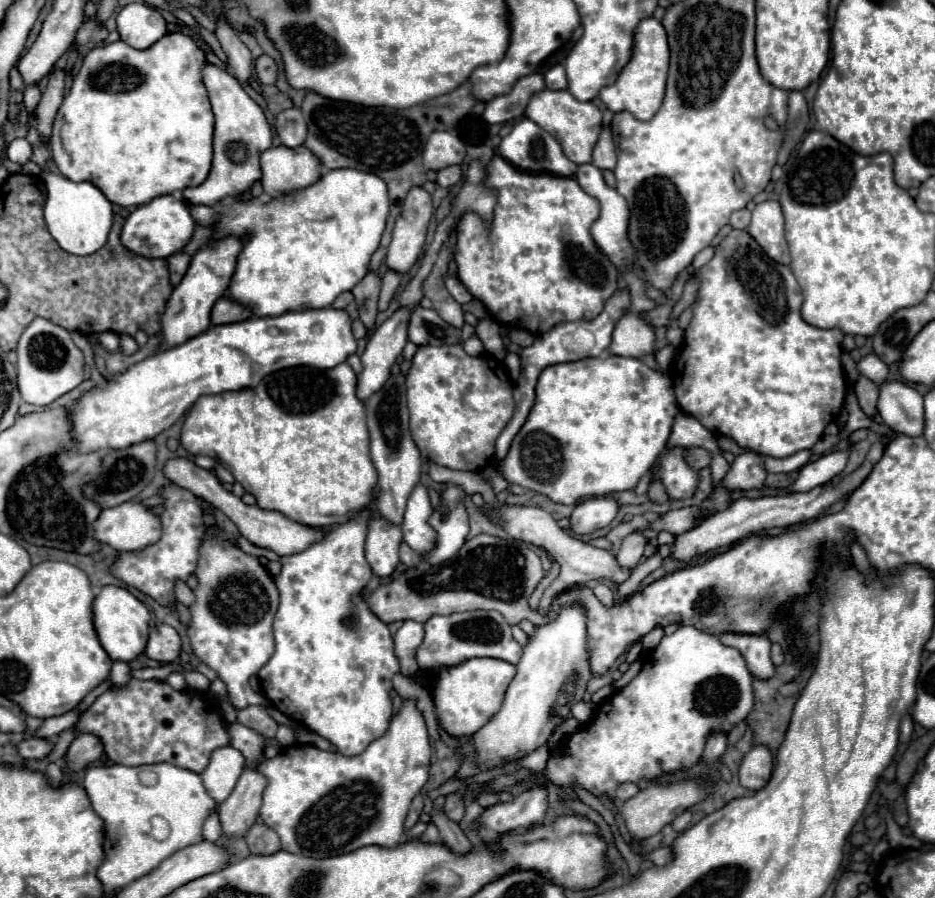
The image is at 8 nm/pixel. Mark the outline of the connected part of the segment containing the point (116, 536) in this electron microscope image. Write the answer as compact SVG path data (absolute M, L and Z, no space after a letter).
M123 502L123 506L115 506L99 514L99 518L93 522L93 538L101 544L109 544L117 552L141 550L161 538L161 524L159 524L159 518L151 514L143 504Z

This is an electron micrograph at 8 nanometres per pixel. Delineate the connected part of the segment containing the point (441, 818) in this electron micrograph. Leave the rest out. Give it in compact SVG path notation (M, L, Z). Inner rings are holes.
M437 812L433 816L433 822L439 828L441 844L443 846L447 846L451 852L455 852L459 856L465 856L465 854L473 852L473 844L469 842L469 838L465 836L465 832L459 828L459 824L451 822L443 812Z

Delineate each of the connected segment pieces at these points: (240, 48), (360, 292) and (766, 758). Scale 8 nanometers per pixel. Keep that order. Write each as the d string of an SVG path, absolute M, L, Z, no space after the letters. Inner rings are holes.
M217 22L215 24L215 36L221 42L223 52L229 58L229 66L233 70L233 76L237 80L245 82L251 76L251 64L253 64L251 52L247 50L245 44L241 44L239 36L231 28L231 24L227 24L227 22Z
M369 272L351 292L355 296L357 302L357 310L359 310L359 318L363 320L363 324L367 328L371 328L375 324L377 318L377 300L379 300L379 288L381 288L381 280L375 272Z
M755 744L741 760L739 782L749 790L759 790L767 784L773 770L773 756L767 746Z

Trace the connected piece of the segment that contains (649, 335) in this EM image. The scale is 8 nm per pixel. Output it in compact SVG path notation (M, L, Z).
M627 314L625 318L621 318L617 322L609 352L617 354L617 356L641 358L643 354L653 352L653 344L655 344L653 328L643 324L643 320L639 316Z

